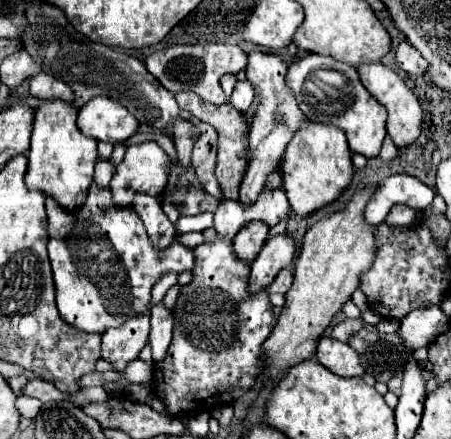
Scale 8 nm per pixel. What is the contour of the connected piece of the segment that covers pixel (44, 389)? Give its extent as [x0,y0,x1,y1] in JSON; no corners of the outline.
[21,379,65,403]

